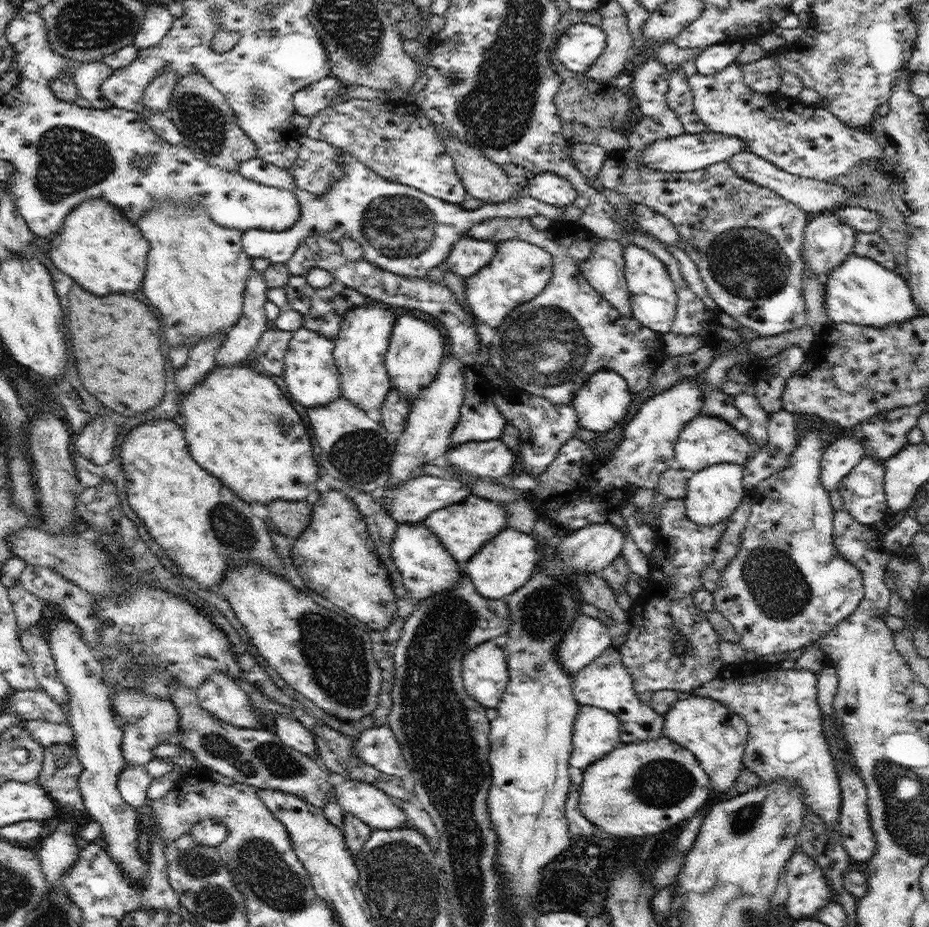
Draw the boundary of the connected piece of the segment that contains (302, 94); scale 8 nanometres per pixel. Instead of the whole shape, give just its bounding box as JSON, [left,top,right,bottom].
[292,76,342,118]

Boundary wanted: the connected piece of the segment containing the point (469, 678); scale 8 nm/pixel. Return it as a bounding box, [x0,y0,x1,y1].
[462,639,509,708]

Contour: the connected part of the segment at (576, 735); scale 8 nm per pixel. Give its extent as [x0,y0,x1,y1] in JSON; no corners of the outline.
[570,705,620,771]

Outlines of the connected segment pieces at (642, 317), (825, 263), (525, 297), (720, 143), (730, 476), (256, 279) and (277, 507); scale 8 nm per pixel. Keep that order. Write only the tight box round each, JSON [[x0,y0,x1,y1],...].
[[624,244,677,334],[802,210,857,279],[464,240,553,328],[642,130,748,171],[685,463,744,525],[215,267,272,369],[268,500,312,541]]

